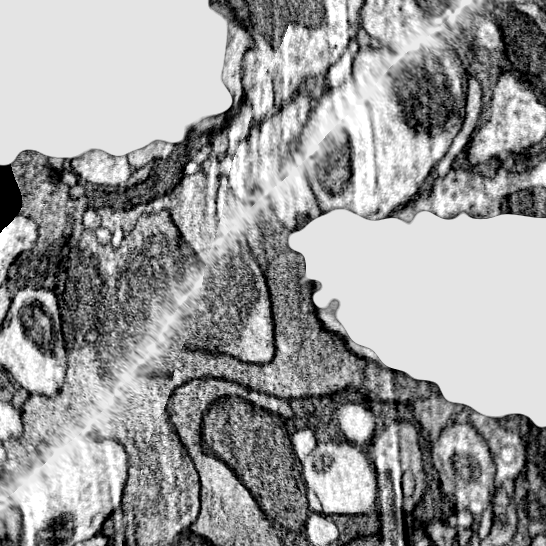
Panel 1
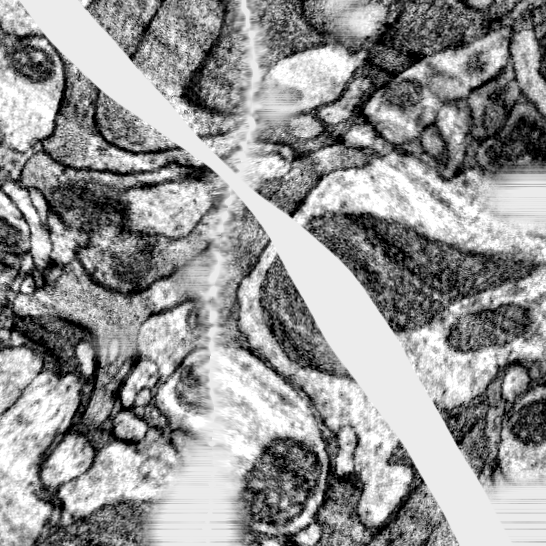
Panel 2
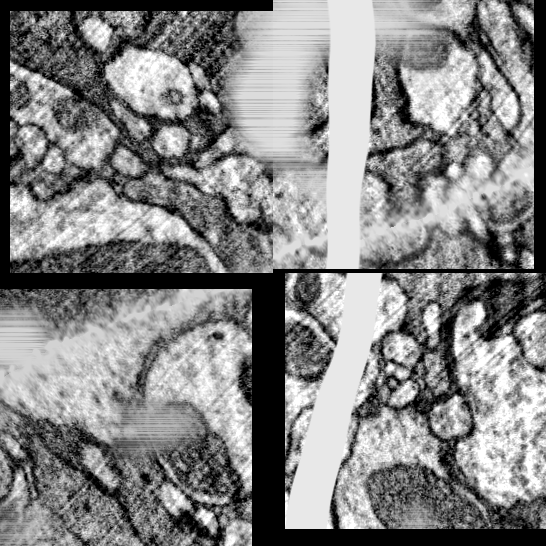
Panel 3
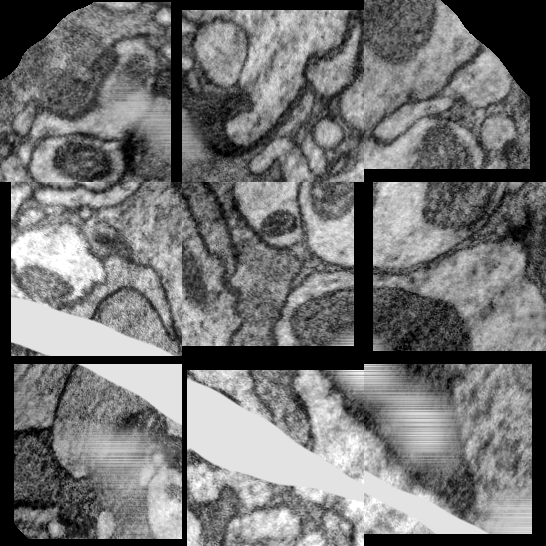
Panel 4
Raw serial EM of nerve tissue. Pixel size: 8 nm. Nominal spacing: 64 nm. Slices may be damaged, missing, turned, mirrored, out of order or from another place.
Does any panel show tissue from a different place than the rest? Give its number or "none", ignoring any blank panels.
none

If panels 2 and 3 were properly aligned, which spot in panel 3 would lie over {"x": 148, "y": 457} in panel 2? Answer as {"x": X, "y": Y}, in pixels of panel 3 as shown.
{"x": 383, "y": 423}

